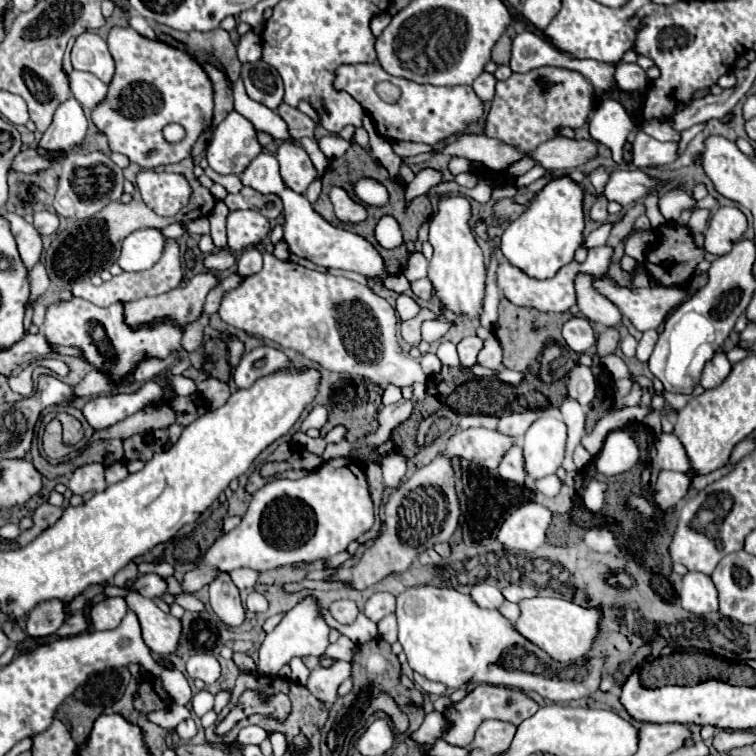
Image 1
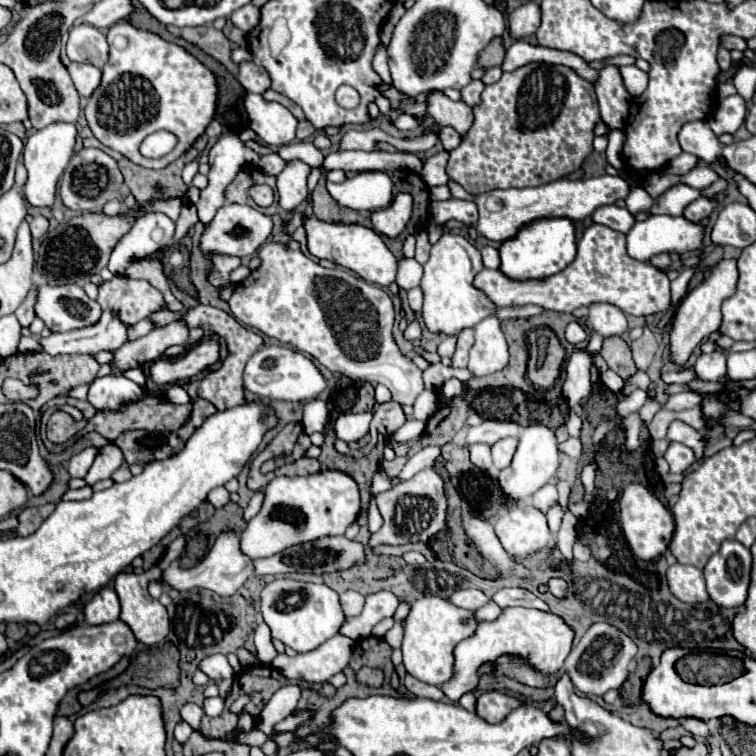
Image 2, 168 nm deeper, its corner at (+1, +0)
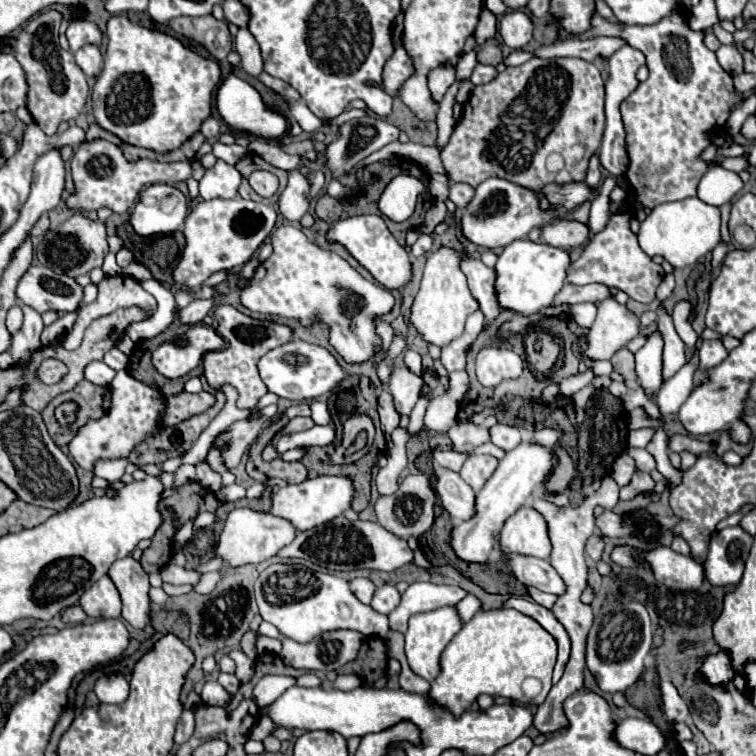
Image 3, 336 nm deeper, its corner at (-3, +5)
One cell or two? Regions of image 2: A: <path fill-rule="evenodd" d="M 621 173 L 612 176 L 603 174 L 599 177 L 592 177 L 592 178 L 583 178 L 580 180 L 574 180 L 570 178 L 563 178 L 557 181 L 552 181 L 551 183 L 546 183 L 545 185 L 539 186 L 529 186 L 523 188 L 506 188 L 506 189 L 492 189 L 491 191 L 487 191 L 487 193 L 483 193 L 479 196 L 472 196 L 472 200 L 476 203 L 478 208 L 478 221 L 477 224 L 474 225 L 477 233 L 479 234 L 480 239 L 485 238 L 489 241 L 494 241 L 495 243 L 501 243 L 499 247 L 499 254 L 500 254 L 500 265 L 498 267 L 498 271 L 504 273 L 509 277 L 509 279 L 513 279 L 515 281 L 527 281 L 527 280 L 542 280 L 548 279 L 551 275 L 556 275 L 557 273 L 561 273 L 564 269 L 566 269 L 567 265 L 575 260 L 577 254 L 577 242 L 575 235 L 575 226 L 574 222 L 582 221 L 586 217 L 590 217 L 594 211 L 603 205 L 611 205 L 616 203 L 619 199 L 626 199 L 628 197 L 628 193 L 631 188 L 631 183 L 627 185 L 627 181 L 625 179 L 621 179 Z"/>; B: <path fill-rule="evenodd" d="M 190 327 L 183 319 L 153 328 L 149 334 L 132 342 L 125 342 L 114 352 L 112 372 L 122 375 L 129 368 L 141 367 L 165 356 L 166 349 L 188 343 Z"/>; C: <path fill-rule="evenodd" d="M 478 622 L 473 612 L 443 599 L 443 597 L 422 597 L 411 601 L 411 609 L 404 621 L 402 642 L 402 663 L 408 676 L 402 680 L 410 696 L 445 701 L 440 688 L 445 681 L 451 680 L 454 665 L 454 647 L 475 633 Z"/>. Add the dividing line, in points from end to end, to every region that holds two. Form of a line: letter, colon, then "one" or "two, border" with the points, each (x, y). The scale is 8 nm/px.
A: two, border (573, 222), (566, 217), (539, 217), (536, 220), (529, 221), (513, 237), (501, 243)
B: one
C: two, border (408, 676), (414, 676), (428, 684), (435, 684), (439, 687)

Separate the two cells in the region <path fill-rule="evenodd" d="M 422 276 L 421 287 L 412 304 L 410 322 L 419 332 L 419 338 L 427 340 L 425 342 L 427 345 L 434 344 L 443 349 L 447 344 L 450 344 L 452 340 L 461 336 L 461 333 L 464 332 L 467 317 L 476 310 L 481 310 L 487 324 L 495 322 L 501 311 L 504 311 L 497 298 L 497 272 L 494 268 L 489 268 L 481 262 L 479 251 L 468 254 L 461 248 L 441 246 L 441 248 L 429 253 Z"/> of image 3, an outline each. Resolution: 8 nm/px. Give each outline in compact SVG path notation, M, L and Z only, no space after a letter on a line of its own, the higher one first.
M441 246L429 253L424 264L421 287L412 304L410 322L419 332L421 340L427 340L425 344L435 345L443 349L452 340L455 340L464 332L466 319L476 310L480 310L479 301L472 296L467 277L460 268L463 259L480 259L480 252L468 254L464 249Z
M463 259L460 268L467 277L472 296L479 301L486 323L495 322L501 311L504 311L497 298L497 272L485 266L481 259Z

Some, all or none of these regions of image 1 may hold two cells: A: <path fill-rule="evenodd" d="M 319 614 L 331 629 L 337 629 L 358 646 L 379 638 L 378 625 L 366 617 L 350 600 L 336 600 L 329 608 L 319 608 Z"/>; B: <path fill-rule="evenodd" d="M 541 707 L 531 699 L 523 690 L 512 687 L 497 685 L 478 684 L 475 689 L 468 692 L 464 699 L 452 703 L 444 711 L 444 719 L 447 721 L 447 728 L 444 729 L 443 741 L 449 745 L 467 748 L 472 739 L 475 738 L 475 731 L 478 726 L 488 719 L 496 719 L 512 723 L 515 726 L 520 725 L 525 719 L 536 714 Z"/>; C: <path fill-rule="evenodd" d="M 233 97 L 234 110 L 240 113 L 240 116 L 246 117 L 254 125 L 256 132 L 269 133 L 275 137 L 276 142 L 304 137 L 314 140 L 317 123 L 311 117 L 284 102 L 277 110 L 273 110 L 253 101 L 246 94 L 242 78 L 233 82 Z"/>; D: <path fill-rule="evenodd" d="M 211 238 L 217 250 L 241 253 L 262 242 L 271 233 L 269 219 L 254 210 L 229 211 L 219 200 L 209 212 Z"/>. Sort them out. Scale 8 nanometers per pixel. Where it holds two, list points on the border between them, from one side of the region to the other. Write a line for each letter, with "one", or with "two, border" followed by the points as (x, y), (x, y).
A: two, border (327, 608), (330, 615), (344, 625), (351, 623), (360, 611)
B: one
C: two, border (277, 110), (286, 125), (291, 139)
D: two, border (229, 211), (226, 217), (227, 248)

